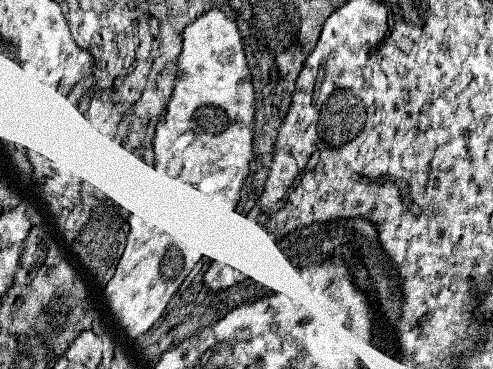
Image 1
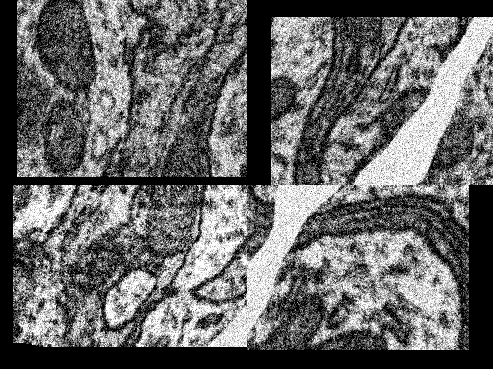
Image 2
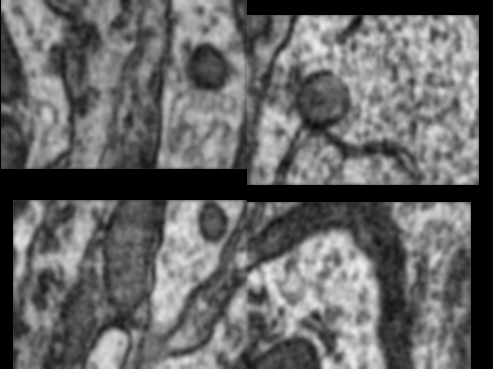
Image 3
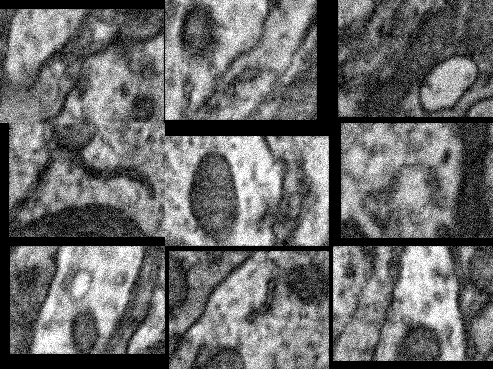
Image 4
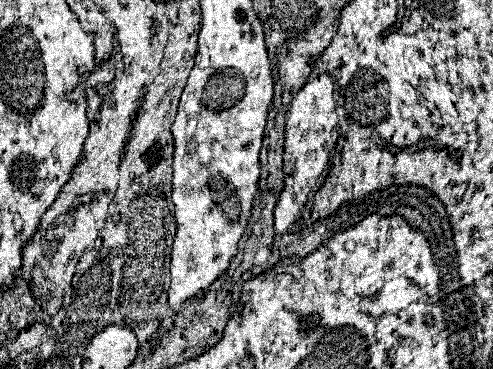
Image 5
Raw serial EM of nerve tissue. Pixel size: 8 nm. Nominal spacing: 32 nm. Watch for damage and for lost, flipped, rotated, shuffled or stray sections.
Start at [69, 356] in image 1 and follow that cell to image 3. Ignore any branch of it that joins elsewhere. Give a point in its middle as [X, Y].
[103, 364]

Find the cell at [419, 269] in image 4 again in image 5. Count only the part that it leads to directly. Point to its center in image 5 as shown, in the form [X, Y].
[229, 86]

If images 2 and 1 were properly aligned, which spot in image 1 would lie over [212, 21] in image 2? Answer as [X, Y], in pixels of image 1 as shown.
[143, 67]

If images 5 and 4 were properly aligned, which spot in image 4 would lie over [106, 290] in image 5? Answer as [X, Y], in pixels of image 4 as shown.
[453, 28]

